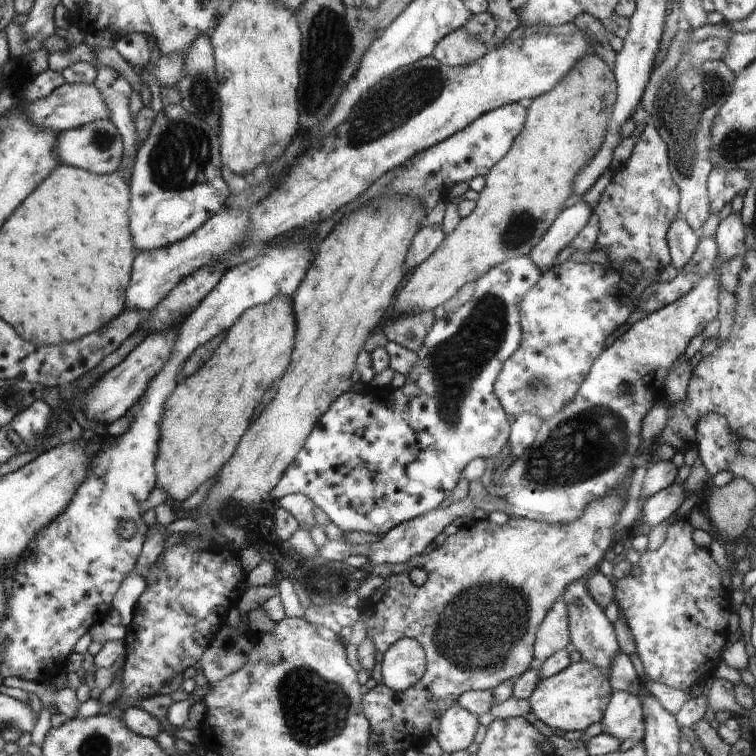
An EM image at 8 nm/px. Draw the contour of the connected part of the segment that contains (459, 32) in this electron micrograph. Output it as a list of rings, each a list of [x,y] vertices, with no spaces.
[[[460,27],[436,44],[432,57],[446,66],[462,67],[474,64],[486,52],[486,45],[480,38],[470,36],[466,28]]]

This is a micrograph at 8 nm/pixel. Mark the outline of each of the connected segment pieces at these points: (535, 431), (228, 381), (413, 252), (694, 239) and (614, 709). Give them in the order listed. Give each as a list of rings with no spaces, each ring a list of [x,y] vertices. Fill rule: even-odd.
[[[522,413],[511,419],[508,445],[510,446],[510,460],[518,460],[526,450],[535,444],[543,426],[543,419],[535,414]]]
[[[278,297],[266,304],[253,306],[227,330],[224,340],[216,347],[214,356],[210,356],[210,360],[196,374],[188,375],[182,384],[176,386],[176,394],[173,392],[168,397],[168,410],[164,409],[160,426],[159,454],[155,464],[156,474],[159,475],[158,487],[164,491],[169,503],[173,500],[172,494],[176,496],[176,490],[178,494],[182,492],[180,496],[192,494],[202,482],[216,476],[218,470],[230,460],[242,438],[240,434],[244,434],[250,426],[250,416],[260,404],[260,398],[286,372],[294,346],[294,334],[296,319],[291,298]]]
[[[423,225],[412,241],[410,252],[407,254],[406,265],[404,266],[404,274],[411,273],[426,258],[430,258],[432,253],[440,246],[442,240],[444,240],[444,232],[441,226]]]
[[[680,218],[672,221],[668,229],[668,242],[671,246],[672,264],[678,271],[694,256],[700,237],[688,226],[686,220]]]
[[[613,692],[606,716],[600,722],[602,733],[614,736],[616,740],[640,742],[644,738],[646,707],[639,694]]]

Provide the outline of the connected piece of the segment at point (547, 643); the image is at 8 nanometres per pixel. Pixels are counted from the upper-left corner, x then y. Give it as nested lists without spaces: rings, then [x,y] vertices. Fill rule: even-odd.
[[[560,599],[547,614],[546,620],[539,629],[539,638],[535,644],[535,655],[538,664],[548,660],[555,652],[568,646],[568,614],[566,603]]]

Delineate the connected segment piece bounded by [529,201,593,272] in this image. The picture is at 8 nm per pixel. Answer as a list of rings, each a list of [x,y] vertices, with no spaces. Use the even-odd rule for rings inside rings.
[[[583,201],[566,208],[562,214],[559,214],[558,220],[529,254],[542,272],[554,266],[558,253],[584,230],[592,213]]]

